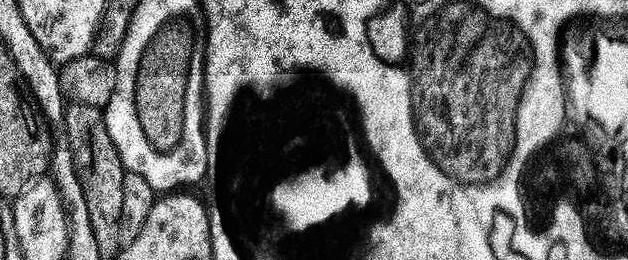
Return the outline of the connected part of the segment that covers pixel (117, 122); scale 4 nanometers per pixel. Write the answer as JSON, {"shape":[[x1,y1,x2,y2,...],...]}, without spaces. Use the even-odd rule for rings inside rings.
{"shape":[[116,65,117,85,109,105,104,109,105,123,108,125,109,136,120,153,121,161,129,174,142,177,145,183,157,193,172,193,177,189,190,187,202,178,206,179,209,167,208,143,205,138,204,121,201,116,187,116,183,138,187,142,187,157,176,151,161,155,152,145,151,136,143,129,142,119,138,113,138,83,141,65]]}

